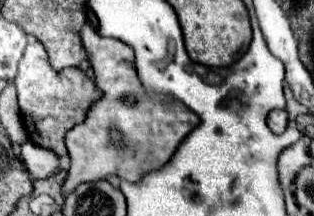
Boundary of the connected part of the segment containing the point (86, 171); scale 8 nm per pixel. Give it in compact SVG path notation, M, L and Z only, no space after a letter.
M88 23L80 29L80 39L82 39L82 45L86 49L88 61L94 69L96 85L102 91L102 99L98 99L94 103L94 109L90 109L86 121L76 125L74 129L70 129L70 133L66 135L66 147L68 147L68 153L72 157L72 167L68 169L68 177L64 179L62 195L74 191L74 187L78 187L82 181L104 179L108 175L118 175L118 177L128 179L128 181L140 179L142 171L156 169L156 167L164 165L172 157L172 153L176 151L180 141L200 123L200 119L190 109L186 109L182 103L168 99L168 97L154 97L152 99L142 89L138 75L136 75L136 69L134 69L134 51L128 45L124 45L122 41L100 37Z

